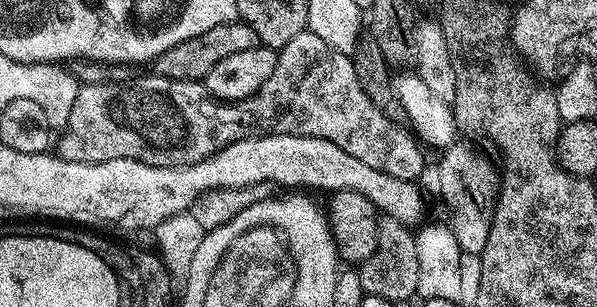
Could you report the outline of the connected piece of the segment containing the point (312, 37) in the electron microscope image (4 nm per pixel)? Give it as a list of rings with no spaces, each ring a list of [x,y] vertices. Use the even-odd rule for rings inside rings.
[[[307,30],[299,32],[294,38],[290,38],[290,42],[286,42],[286,46],[279,49],[274,74],[270,74],[270,78],[266,78],[266,82],[262,82],[262,86],[249,100],[221,102],[208,95],[208,89],[204,87],[203,83],[195,80],[171,80],[155,74],[142,76],[138,80],[128,80],[125,84],[112,83],[87,84],[79,89],[77,97],[74,99],[73,110],[70,112],[68,125],[60,136],[62,138],[58,152],[65,160],[86,162],[87,164],[110,162],[111,160],[133,160],[134,162],[146,162],[146,166],[181,168],[182,166],[190,166],[194,162],[202,162],[202,158],[210,158],[210,154],[222,150],[227,144],[244,140],[248,136],[309,136],[310,138],[322,138],[326,142],[332,142],[334,146],[338,146],[338,150],[344,150],[346,154],[350,154],[350,158],[358,158],[358,162],[364,162],[366,166],[370,166],[374,170],[385,172],[390,178],[402,178],[403,180],[416,182],[419,181],[419,176],[424,172],[424,156],[420,153],[422,148],[415,135],[411,131],[405,130],[403,132],[402,129],[396,128],[400,126],[385,118],[376,109],[374,102],[370,102],[370,98],[366,98],[366,90],[362,90],[362,86],[358,82],[358,74],[353,59],[330,46],[326,46],[326,42],[322,42],[322,38],[318,38],[318,34]]]

